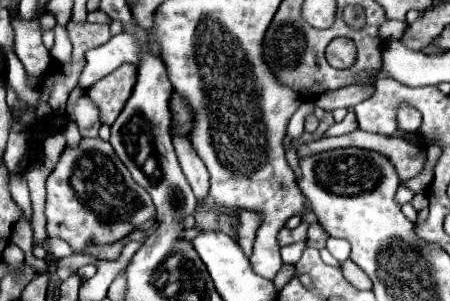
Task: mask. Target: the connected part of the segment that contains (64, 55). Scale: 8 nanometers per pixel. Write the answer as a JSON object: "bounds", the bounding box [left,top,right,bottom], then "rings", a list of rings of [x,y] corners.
{"bounds":[50,25,72,63],"rings":[[[56,25],[54,33],[56,33],[56,43],[54,43],[54,49],[50,51],[50,55],[52,55],[52,59],[56,63],[66,63],[66,61],[70,61],[72,43],[70,43],[68,33],[66,33],[66,29],[62,25]]]}

